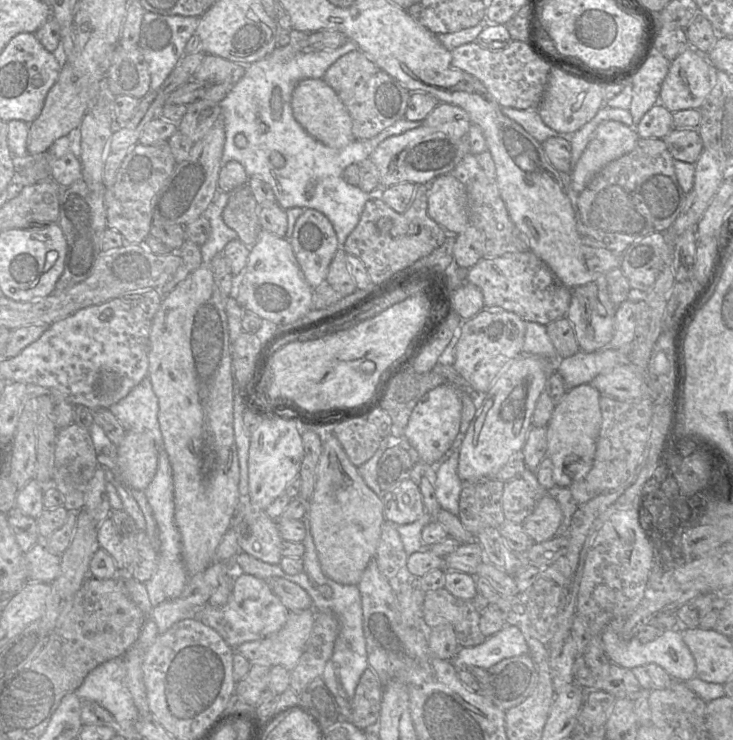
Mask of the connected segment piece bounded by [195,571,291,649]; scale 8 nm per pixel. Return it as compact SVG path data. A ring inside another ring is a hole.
M235 571L234 587L227 604L215 607L208 603L196 611L195 618L216 630L229 646L236 649L244 642L264 639L278 632L290 613L266 580Z

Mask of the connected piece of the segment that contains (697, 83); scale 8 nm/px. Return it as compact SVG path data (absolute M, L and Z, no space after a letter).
M688 42L688 47L671 61L659 102L672 113L700 109L714 87L716 72L706 57Z

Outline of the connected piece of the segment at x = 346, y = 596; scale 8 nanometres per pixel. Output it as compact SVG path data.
M325 574L327 582L324 585L331 587L332 597L325 599L318 587L311 585L308 579L308 588L306 590L313 601L313 609L316 612L332 612L337 616L340 622L340 632L334 646L334 653L331 660L327 664L322 677L333 693L340 708L342 718L349 720L352 712L352 700L356 694L356 688L359 684L361 676L369 667L367 644L364 632L364 614L362 607L362 597L358 585L348 585L343 583L335 583L331 581Z

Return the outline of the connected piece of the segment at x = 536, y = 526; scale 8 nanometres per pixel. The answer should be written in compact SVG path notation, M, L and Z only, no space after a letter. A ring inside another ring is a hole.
M542 496L521 524L535 543L540 543L556 535L562 518L558 502L551 496Z

